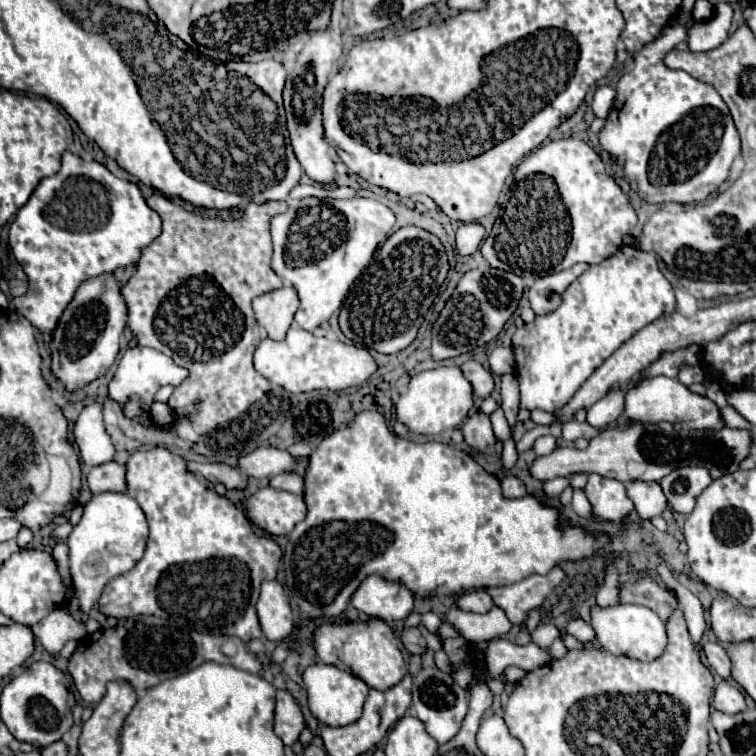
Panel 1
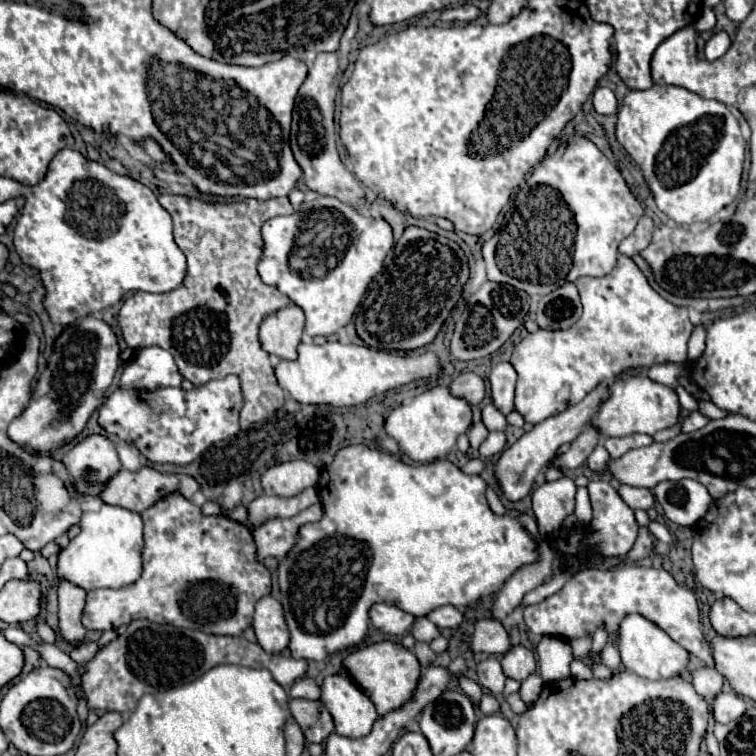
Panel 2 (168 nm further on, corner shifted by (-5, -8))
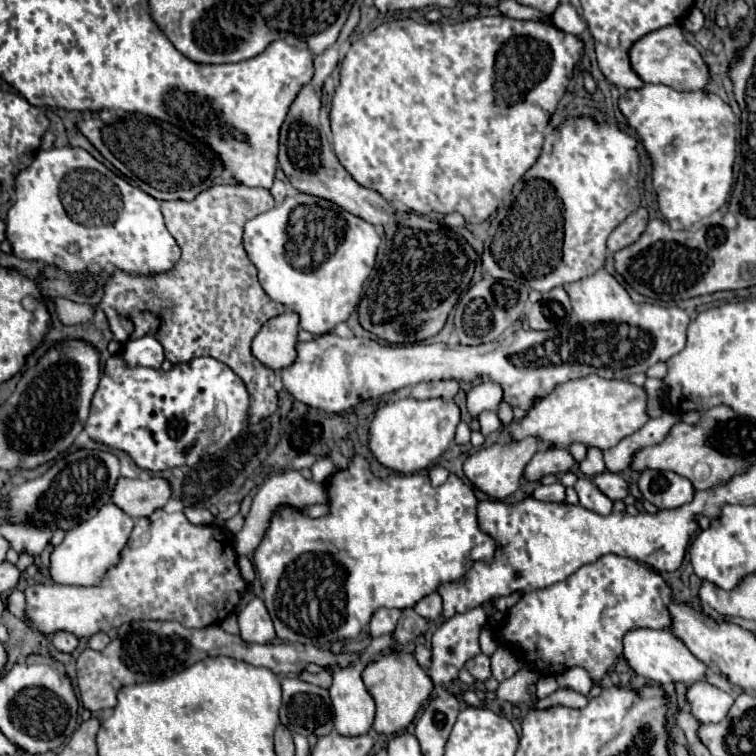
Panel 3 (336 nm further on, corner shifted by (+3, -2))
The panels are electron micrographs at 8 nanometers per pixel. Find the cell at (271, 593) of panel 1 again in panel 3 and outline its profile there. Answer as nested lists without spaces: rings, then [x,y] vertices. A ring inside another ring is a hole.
[[[252,597],[246,607],[238,613],[238,625],[240,625],[240,637],[248,643],[270,643],[276,633],[272,619],[268,615],[268,609],[260,597]]]

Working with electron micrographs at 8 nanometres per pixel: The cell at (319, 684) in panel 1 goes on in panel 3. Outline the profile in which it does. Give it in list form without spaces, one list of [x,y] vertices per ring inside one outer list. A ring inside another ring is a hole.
[[[354,661],[348,667],[342,667],[338,671],[332,673],[332,685],[330,685],[330,699],[332,699],[332,707],[334,707],[334,729],[340,735],[364,735],[370,731],[372,721],[374,721],[374,699],[370,697],[370,693],[366,691],[364,683],[362,683],[362,673],[364,669],[364,661]]]

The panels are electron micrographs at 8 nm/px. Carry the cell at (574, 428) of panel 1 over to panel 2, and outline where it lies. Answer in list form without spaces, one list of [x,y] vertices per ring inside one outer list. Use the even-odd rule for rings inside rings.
[[[630,435],[630,437],[610,437],[604,441],[604,447],[612,459],[618,459],[626,451],[636,449],[636,447],[644,447],[650,443],[654,443],[654,439],[650,435]]]

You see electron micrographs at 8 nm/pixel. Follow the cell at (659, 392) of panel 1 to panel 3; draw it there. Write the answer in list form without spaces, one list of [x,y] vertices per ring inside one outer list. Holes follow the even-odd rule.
[[[590,373],[586,377],[560,385],[560,389],[552,393],[552,397],[536,401],[536,405],[520,423],[512,421],[508,427],[504,427],[504,437],[524,439],[528,435],[534,435],[540,441],[548,441],[562,447],[568,447],[572,441],[580,441],[586,447],[608,449],[616,445],[616,441],[644,427],[648,421],[648,395],[644,387],[634,385],[628,379],[608,381]]]

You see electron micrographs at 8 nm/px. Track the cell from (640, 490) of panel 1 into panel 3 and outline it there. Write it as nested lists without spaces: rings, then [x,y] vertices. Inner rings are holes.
[[[604,471],[604,473],[596,475],[596,477],[592,477],[592,481],[594,481],[594,485],[598,485],[598,489],[600,489],[604,495],[608,495],[608,497],[614,499],[614,501],[616,501],[616,499],[624,499],[624,497],[630,495],[628,483],[626,483],[624,477],[620,477],[618,473]]]

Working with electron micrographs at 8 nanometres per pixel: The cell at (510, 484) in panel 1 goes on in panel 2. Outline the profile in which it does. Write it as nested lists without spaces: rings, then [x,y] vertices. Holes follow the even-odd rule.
[[[606,385],[596,387],[580,403],[576,403],[576,405],[568,407],[566,411],[562,411],[562,413],[558,413],[554,417],[548,417],[542,423],[534,425],[534,429],[530,433],[524,433],[514,445],[510,445],[510,447],[506,447],[502,451],[500,459],[496,461],[494,475],[496,475],[496,481],[498,481],[500,489],[502,489],[502,495],[508,501],[520,501],[522,497],[526,497],[530,493],[536,475],[552,461],[560,445],[572,443],[580,435],[580,429],[594,417],[594,413],[598,411],[598,407],[606,399],[606,395],[608,395]]]

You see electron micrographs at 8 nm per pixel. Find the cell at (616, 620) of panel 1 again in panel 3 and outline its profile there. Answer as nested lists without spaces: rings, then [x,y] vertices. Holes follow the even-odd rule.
[[[630,629],[624,635],[624,659],[628,661],[628,665],[632,667],[634,673],[666,685],[666,683],[694,683],[700,679],[706,679],[706,671],[708,667],[698,661],[688,647],[668,629]]]

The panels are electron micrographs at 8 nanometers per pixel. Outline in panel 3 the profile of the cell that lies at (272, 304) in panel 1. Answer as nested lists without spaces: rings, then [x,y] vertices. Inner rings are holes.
[[[282,313],[262,325],[252,341],[252,353],[258,361],[278,371],[296,359],[294,345],[298,343],[298,315]]]

